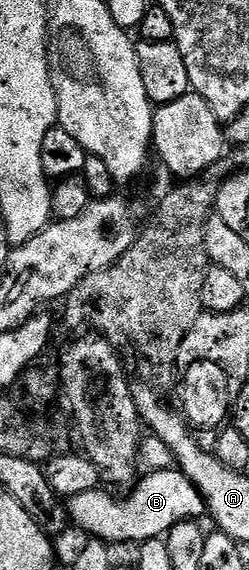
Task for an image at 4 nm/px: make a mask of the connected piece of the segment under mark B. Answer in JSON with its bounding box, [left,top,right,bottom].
[66,468,205,544]

